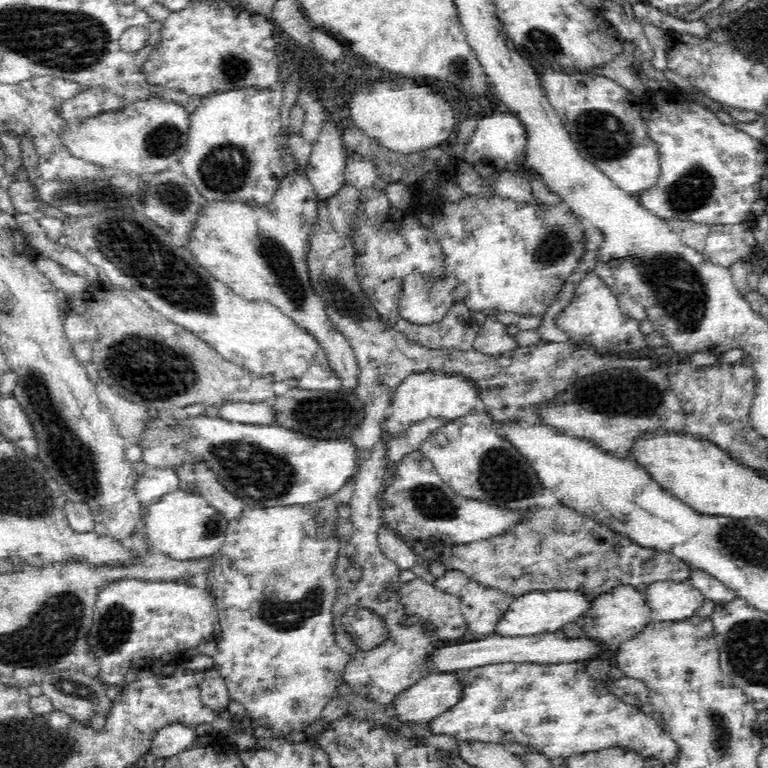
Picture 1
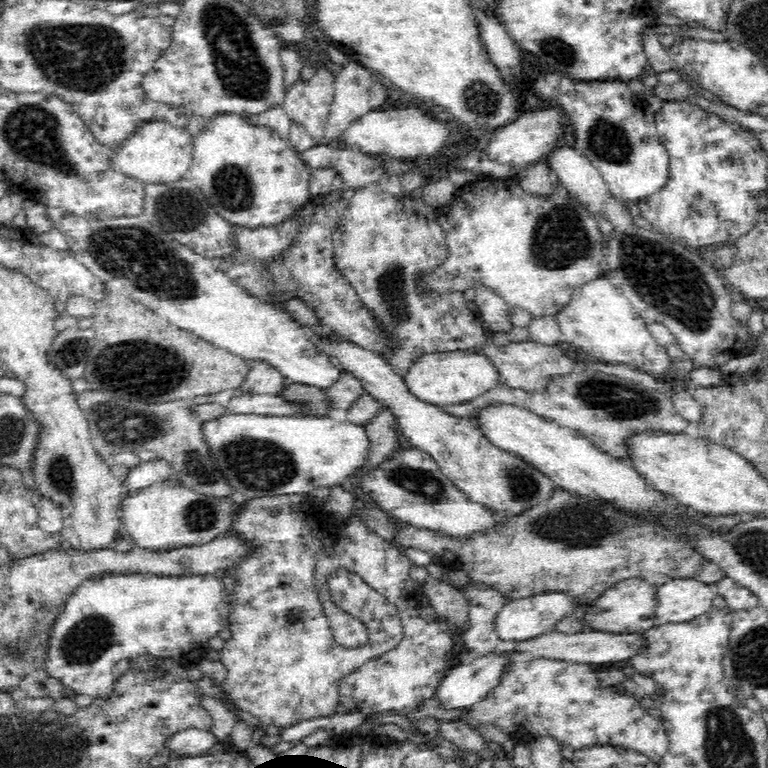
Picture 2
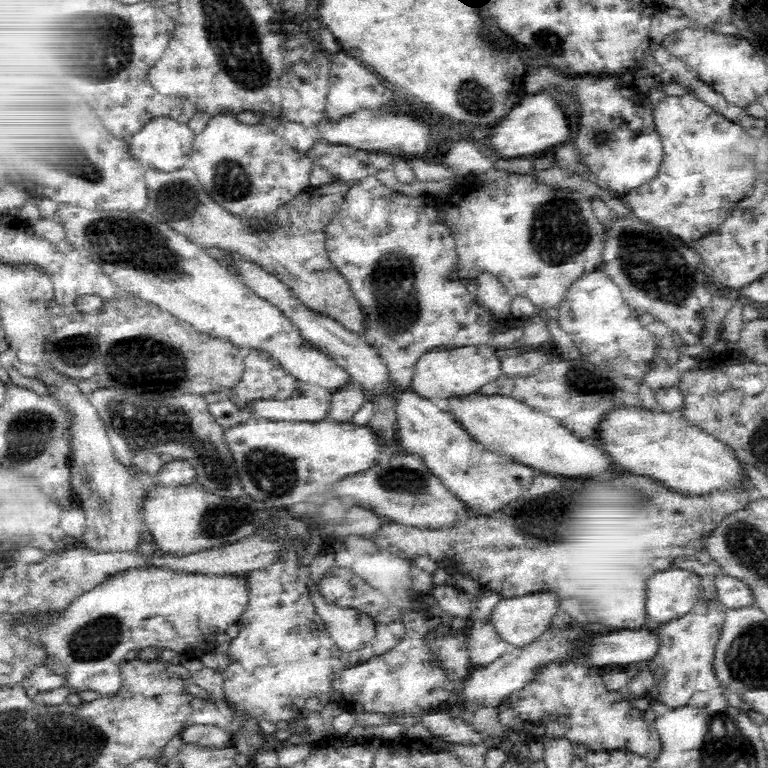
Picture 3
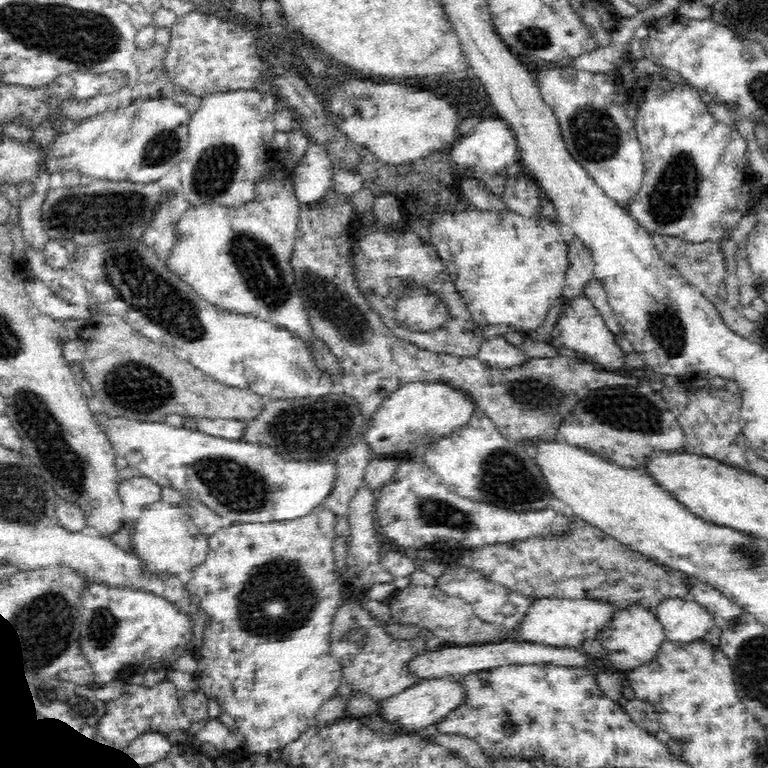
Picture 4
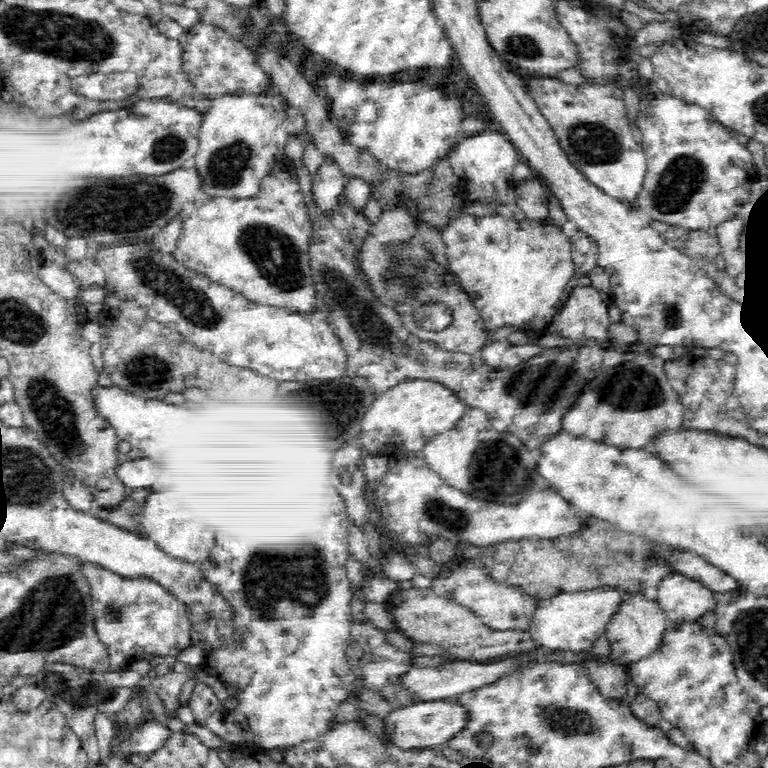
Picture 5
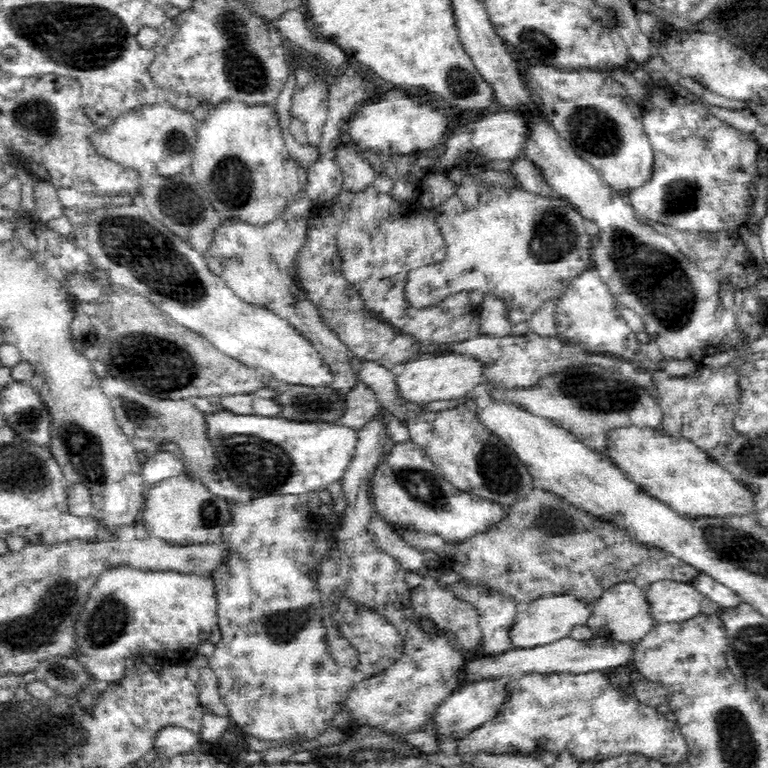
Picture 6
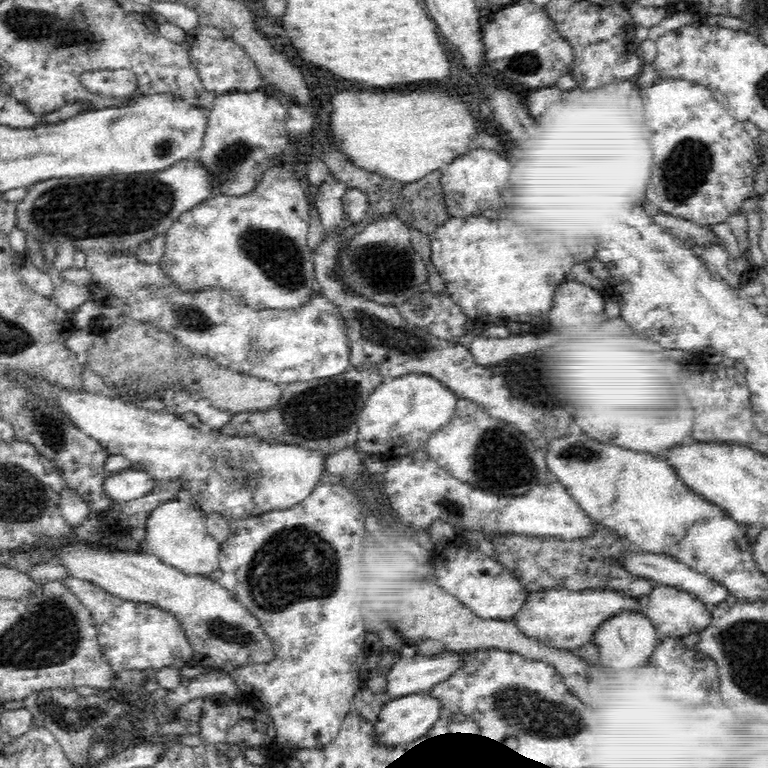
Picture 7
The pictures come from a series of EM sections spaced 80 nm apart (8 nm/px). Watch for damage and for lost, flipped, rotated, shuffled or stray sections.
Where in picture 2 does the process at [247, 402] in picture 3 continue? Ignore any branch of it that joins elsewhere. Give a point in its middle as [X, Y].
[264, 380]

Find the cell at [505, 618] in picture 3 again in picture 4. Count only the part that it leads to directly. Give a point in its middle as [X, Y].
[558, 622]

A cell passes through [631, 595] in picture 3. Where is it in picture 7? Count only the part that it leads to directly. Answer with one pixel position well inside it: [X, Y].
[625, 641]

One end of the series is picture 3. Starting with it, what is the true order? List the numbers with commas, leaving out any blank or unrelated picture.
3, 2, 6, 1, 4, 5, 7

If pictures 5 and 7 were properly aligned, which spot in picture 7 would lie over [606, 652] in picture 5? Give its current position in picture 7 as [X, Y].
[588, 653]

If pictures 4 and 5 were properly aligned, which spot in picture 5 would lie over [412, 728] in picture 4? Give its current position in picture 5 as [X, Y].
[429, 743]

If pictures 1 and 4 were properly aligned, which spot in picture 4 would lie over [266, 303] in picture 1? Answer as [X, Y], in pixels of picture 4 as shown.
[246, 309]

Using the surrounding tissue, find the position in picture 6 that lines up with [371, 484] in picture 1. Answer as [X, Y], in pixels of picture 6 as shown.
[363, 475]

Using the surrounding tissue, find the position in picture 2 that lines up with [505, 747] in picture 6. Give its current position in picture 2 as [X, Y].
[482, 732]

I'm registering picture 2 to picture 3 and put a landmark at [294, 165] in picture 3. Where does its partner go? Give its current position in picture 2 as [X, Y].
[298, 171]

